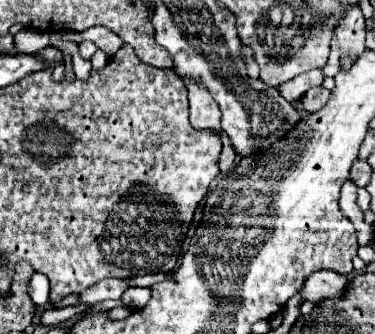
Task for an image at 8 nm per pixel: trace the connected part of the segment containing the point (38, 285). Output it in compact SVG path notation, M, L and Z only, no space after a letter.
M33 273L27 283L27 293L39 307L49 303L49 279L43 273Z

